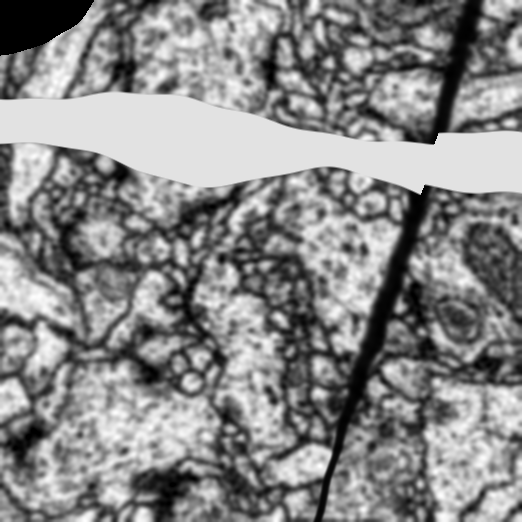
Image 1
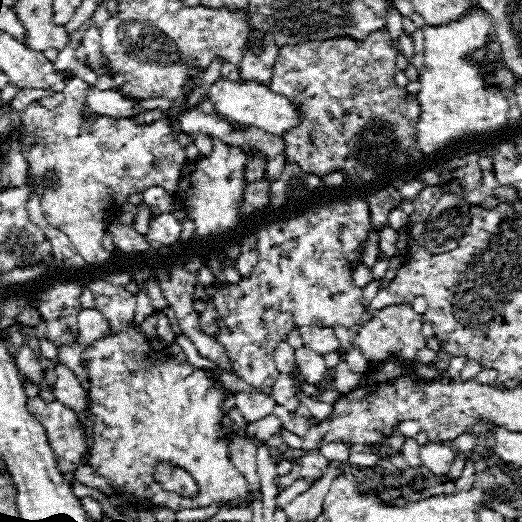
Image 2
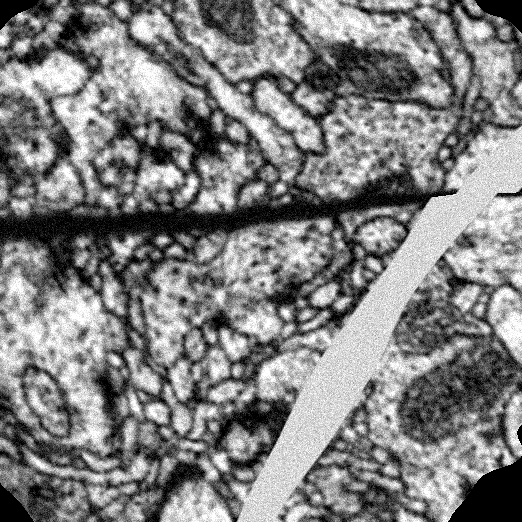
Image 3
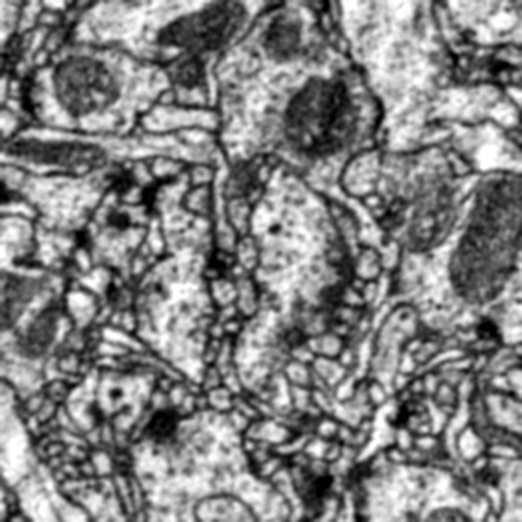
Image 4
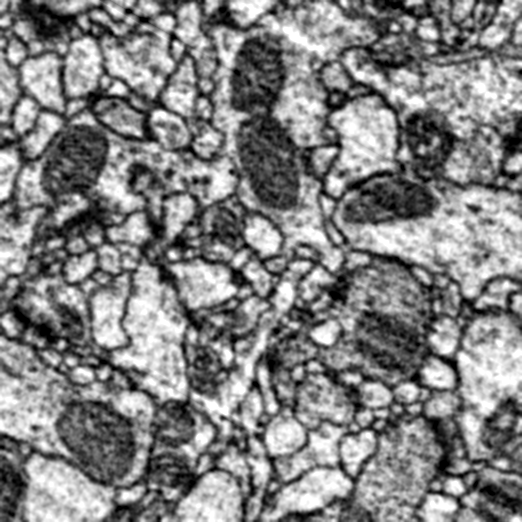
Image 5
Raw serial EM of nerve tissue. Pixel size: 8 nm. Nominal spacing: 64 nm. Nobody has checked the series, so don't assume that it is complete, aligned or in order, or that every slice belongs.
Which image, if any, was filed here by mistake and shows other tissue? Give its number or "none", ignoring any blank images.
5

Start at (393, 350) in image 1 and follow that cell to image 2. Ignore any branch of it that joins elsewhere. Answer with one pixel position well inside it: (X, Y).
(379, 203)

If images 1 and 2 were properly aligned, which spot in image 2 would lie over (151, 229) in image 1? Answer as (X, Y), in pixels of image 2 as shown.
(113, 320)

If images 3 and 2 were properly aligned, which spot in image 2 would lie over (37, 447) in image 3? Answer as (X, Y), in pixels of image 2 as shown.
(183, 521)

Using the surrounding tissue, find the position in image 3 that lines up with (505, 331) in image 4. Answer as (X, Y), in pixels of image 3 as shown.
(411, 478)

